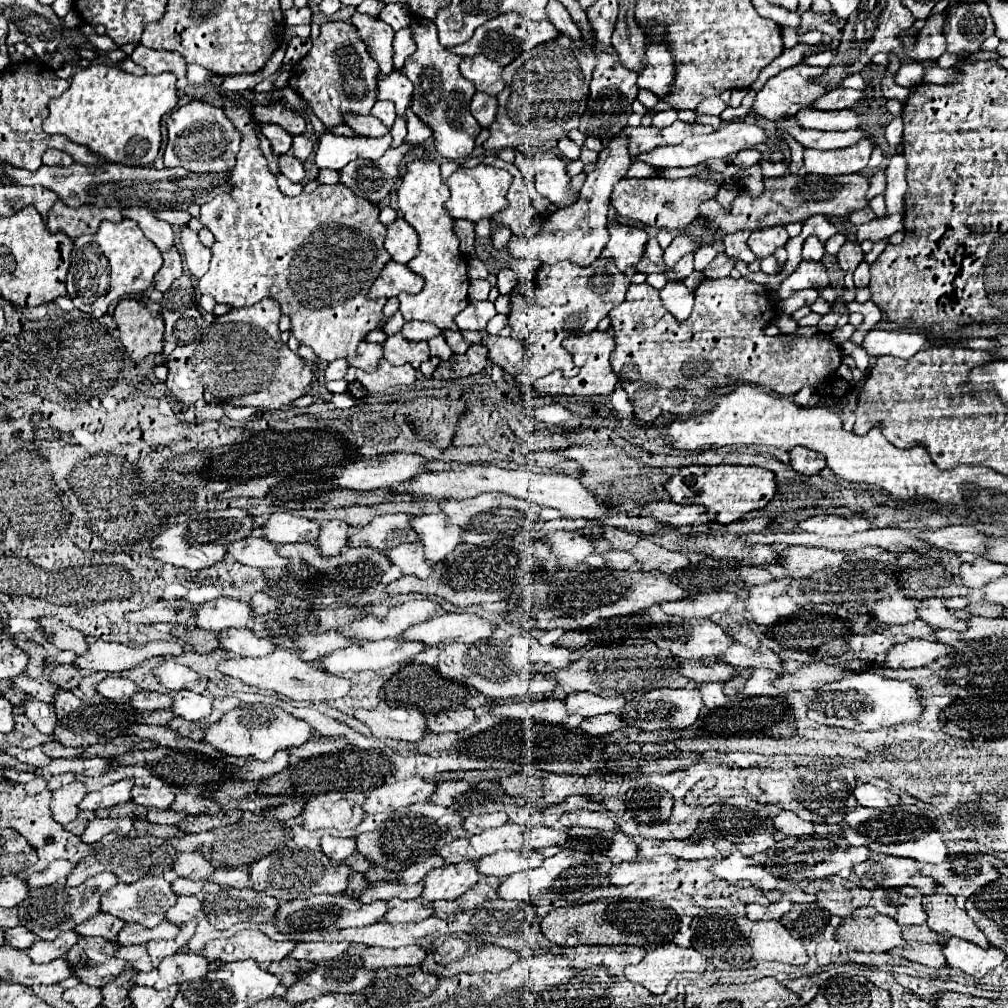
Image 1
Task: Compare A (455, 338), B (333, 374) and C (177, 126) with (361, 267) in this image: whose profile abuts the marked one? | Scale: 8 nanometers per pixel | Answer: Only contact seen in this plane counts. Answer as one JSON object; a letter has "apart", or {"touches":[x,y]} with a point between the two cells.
{"A":"apart","B":{"touches":[337,359]},"C":{"touches":[236,130]}}

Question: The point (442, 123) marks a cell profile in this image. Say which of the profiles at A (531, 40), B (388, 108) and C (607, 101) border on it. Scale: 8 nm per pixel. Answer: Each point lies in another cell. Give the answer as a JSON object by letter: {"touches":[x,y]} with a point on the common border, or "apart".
{"A":{"touches":[453,52]},"B":"apart","C":"apart"}

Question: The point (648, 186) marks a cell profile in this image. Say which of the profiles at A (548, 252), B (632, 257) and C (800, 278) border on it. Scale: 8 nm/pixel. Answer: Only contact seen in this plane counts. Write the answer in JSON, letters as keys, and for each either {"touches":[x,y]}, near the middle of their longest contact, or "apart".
{"A":{"touches":[612,188]},"B":{"touches":[634,224]},"C":"apart"}

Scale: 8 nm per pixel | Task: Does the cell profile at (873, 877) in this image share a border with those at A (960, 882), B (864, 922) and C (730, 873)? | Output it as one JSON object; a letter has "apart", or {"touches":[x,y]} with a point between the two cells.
{"A":{"touches":[928,876]},"B":"apart","C":"apart"}

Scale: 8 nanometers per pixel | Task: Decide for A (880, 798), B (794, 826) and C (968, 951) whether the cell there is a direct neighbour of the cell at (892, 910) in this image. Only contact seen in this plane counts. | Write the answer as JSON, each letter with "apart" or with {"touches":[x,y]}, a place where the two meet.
{"A":"apart","B":"apart","C":"apart"}

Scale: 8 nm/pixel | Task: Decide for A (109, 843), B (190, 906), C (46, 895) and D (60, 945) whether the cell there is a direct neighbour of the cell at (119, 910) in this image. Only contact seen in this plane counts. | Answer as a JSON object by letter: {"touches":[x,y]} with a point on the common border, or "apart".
{"A":{"touches":[128,883]},"B":{"touches":[170,907]},"C":{"touches":[104,893]},"D":"apart"}

